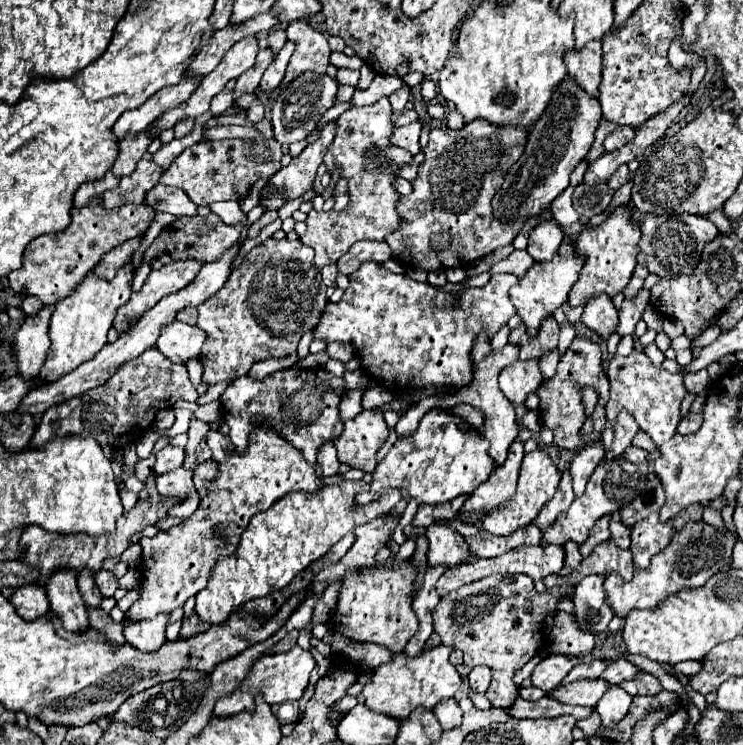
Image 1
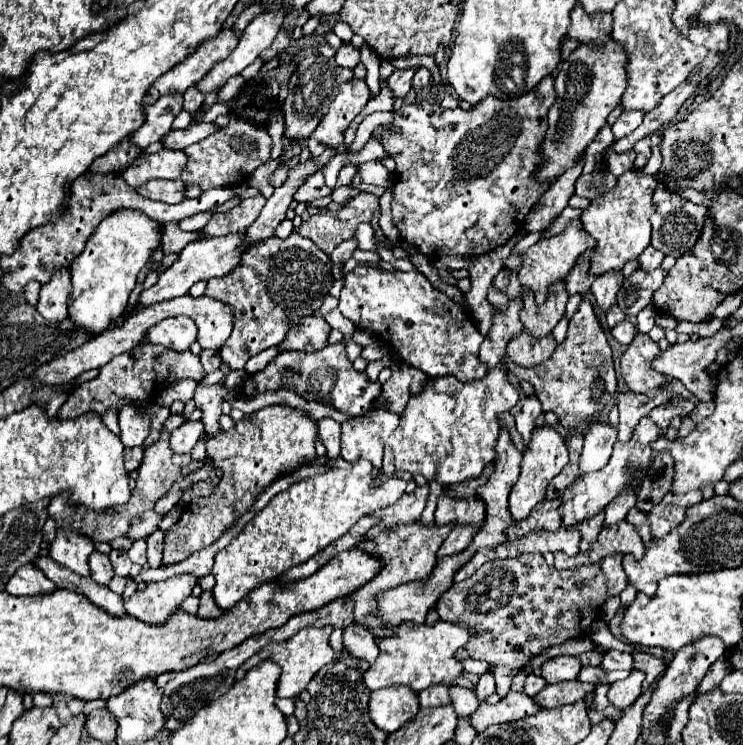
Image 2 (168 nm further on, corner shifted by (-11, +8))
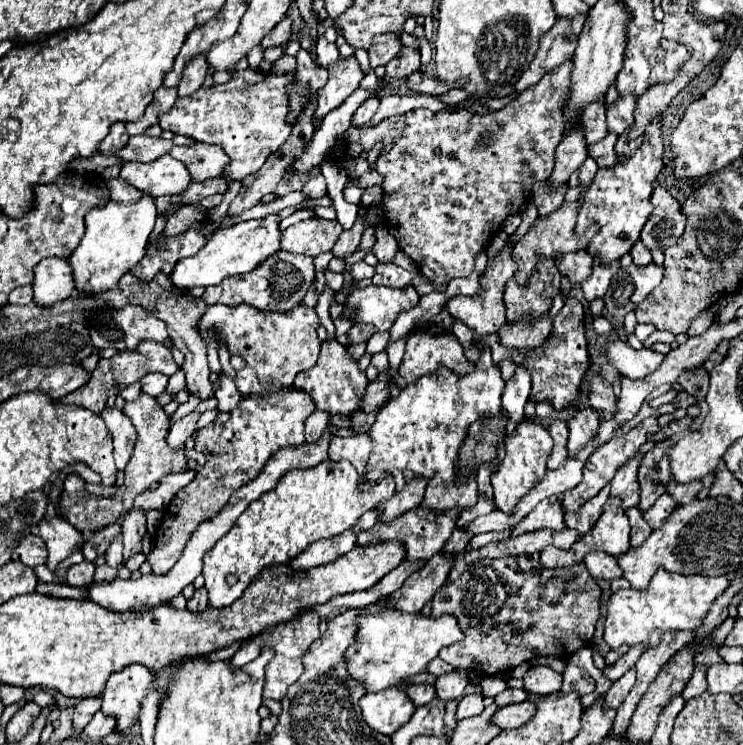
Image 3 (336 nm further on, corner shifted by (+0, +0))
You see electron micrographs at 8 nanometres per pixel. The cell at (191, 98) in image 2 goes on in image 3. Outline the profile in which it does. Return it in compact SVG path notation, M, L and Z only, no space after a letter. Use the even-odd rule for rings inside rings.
M197 56L197 60L191 60L191 64L187 64L187 68L185 68L185 74L177 88L179 96L191 96L197 88L203 86L205 76L207 76L205 56Z

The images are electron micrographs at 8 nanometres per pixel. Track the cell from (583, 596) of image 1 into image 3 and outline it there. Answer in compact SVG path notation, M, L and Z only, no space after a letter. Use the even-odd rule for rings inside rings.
M589 552L589 556L585 556L583 562L593 578L603 578L609 582L621 578L621 568L617 564L617 558L609 556L607 552Z

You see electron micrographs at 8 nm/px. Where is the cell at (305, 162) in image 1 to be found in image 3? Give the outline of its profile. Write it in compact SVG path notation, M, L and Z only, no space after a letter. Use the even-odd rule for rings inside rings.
M355 56L339 58L333 66L327 68L329 80L325 82L325 88L317 94L317 110L315 116L323 118L327 112L337 108L363 80L365 72L361 70Z

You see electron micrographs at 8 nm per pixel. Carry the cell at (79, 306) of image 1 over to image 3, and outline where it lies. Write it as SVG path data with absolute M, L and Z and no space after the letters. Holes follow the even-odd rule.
M145 194L135 204L109 204L91 208L85 216L85 236L75 252L69 256L75 274L75 288L79 292L105 292L119 284L119 278L137 266L147 250L151 230L155 226L157 208L155 200Z

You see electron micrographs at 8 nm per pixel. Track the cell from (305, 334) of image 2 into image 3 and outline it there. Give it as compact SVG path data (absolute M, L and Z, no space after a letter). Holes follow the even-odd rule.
M249 304L209 306L201 318L199 332L207 336L209 328L219 330L219 338L227 342L227 350L245 360L245 368L236 371L235 384L241 396L271 394L293 386L299 372L309 370L319 356L319 318L315 308L299 304L293 312L261 312Z

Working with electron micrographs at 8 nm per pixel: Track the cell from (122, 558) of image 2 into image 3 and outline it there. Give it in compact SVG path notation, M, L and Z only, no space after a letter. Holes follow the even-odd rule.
M115 536L113 542L109 544L107 552L105 552L105 560L107 560L109 566L113 566L113 568L119 568L119 566L121 566L121 562L123 562L123 560L121 560L121 550L123 550L121 536Z

